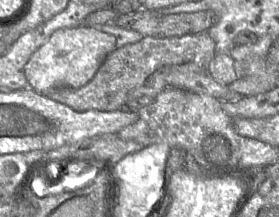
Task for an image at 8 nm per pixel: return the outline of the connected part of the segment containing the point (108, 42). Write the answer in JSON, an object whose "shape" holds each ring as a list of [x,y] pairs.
{"shape":[[[83,24],[72,28],[60,28],[30,57],[24,67],[28,87],[45,94],[60,87],[79,88],[96,74],[105,58],[116,49],[116,39],[98,27]]]}

